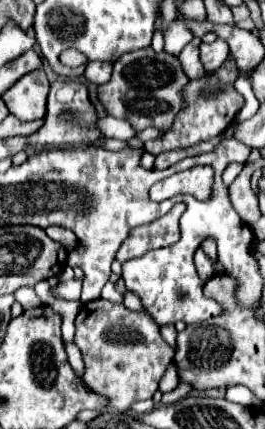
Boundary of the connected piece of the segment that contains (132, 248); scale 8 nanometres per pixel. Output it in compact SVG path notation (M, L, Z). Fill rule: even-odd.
M177 203L167 215L163 215L159 221L153 221L149 225L135 227L121 249L117 251L115 259L125 263L133 257L141 257L151 249L171 245L179 239L179 217L183 213L183 203Z

